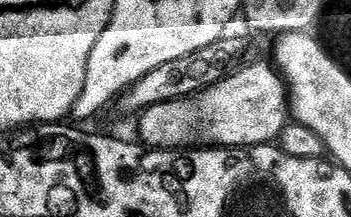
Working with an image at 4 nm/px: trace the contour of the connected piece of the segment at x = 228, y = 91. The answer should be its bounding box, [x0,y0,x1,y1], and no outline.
[138,68,280,150]

